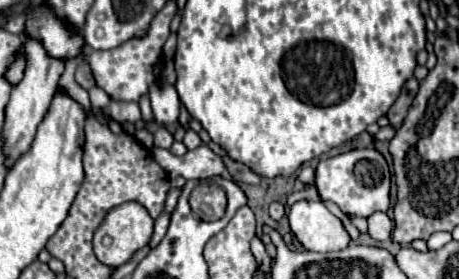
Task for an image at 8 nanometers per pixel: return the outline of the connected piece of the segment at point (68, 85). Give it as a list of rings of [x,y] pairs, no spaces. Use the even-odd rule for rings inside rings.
[[[85,53],[83,55],[79,55],[77,59],[71,59],[71,61],[67,61],[65,63],[65,71],[61,73],[61,77],[59,77],[59,83],[57,83],[57,91],[61,91],[61,93],[65,93],[67,97],[71,97],[73,101],[77,101],[85,111],[89,111],[91,109],[91,103],[89,103],[89,95],[87,95],[87,91],[73,79],[73,73],[75,73],[75,69],[77,69],[77,65],[81,63],[85,59]]]

